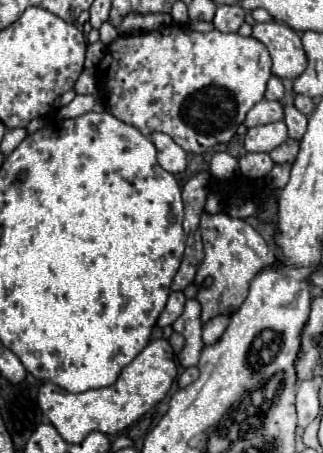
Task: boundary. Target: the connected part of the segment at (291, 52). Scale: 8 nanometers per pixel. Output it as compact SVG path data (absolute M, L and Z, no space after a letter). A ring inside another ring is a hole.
M266 22L254 24L252 38L260 40L272 58L272 74L278 78L294 80L306 68L306 54L296 30L286 24Z

